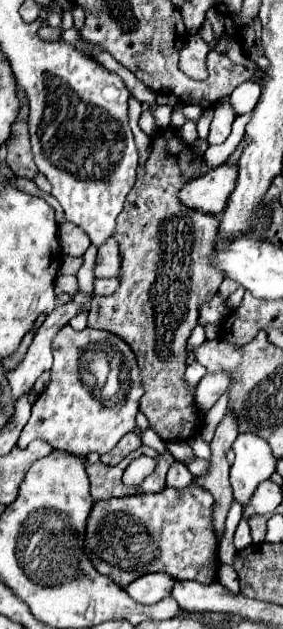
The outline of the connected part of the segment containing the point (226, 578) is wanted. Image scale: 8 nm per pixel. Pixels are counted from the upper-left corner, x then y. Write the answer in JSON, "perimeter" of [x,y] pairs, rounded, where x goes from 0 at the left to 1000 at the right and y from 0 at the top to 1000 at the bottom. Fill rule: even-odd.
{"perimeter":[[[784,898],[777,908],[770,908],[770,924],[813,936],[820,943],[834,943],[834,927],[841,927],[841,914],[834,914],[834,905],[820,898]]]}

